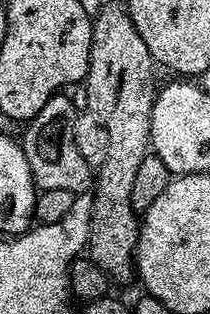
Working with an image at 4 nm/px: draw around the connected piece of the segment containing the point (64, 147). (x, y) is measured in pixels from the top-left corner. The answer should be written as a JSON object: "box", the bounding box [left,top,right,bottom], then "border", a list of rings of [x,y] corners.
{"box":[21,91,93,194],"border":[[[60,91],[54,97],[50,97],[45,103],[45,107],[41,107],[41,111],[37,111],[37,115],[26,122],[27,129],[21,136],[21,144],[23,147],[23,154],[29,163],[29,171],[31,178],[35,181],[36,190],[42,191],[48,189],[64,190],[73,194],[86,193],[93,185],[93,165],[87,162],[85,154],[79,150],[79,141],[75,138],[75,105],[67,98],[66,92]]]}

